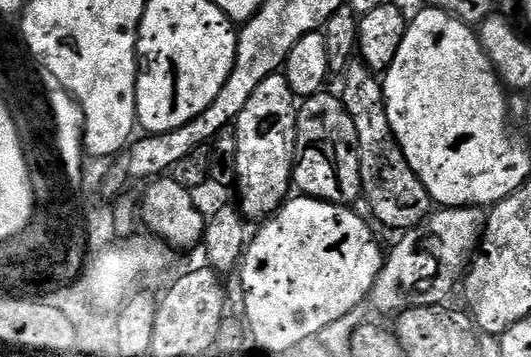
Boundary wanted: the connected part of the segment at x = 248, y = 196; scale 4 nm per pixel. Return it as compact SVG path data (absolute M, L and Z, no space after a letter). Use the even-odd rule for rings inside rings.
M279 71L255 87L254 94L250 94L250 102L246 102L246 110L242 110L234 121L238 146L234 191L240 195L240 214L249 221L267 220L289 199L293 187L292 161L296 159L297 111L298 97L288 84L287 76Z

